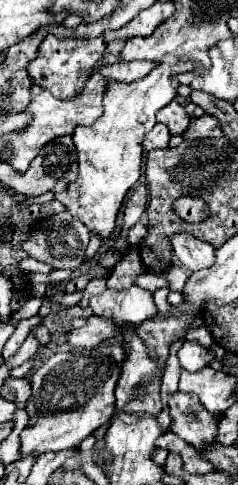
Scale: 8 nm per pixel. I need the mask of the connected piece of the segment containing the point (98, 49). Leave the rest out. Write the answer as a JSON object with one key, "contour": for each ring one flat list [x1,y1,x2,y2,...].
{"contour":[[49,34,39,50,37,50,37,58,29,62,29,76,31,80,49,90,53,96,57,98,75,98,79,94,79,90,83,90,87,78,91,78,95,64,103,58,107,44,103,42,103,38,95,38,95,40,79,40,79,38,67,38,67,40,59,40,53,34]]}

